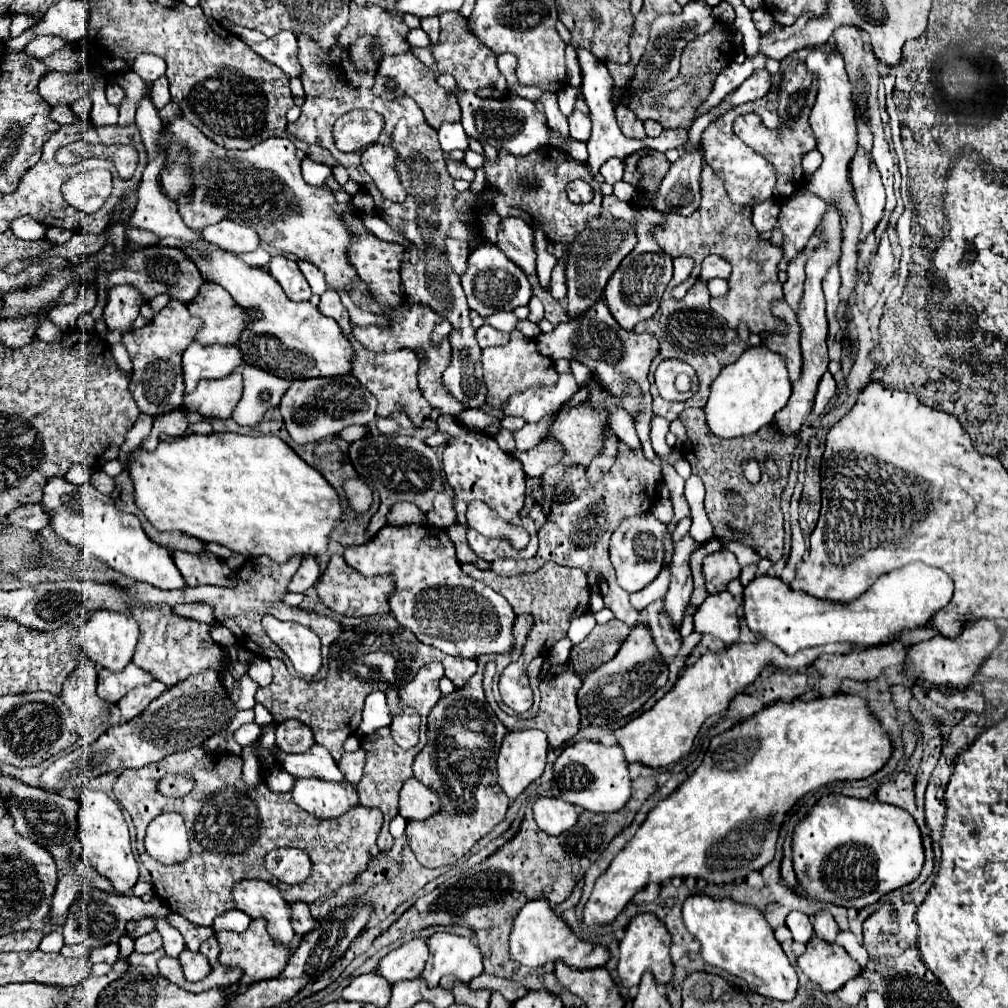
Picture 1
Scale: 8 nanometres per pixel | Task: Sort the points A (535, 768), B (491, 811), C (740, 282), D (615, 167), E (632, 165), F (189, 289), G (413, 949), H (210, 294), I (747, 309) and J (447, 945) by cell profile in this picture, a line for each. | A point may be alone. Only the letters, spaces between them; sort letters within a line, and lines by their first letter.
A
B
C I
D
E
F
G
H
J

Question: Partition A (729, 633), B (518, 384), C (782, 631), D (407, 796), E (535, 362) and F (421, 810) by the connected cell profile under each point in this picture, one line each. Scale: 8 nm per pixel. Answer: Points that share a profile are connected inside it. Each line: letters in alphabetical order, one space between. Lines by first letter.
A
B E
C
D F

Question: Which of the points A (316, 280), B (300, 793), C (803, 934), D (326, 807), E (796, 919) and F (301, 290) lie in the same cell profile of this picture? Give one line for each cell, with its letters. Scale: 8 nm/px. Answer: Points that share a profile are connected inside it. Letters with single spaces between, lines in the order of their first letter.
A
B D
C E
F

